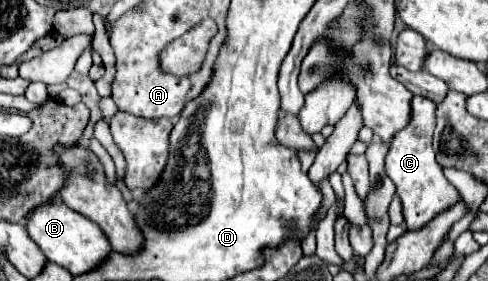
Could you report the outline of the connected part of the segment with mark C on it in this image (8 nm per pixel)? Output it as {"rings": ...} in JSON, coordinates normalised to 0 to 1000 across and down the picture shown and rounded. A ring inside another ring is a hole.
{"rings":[[[850,342],[842,441],[801,498],[801,527],[793,548],[793,584],[789,584],[793,626],[814,662],[814,698],[826,719],[830,804],[838,819],[871,811],[871,797],[879,797],[891,769],[900,769],[900,754],[912,754],[916,740],[941,719],[941,683],[908,626],[908,598],[891,569],[891,534],[883,520],[891,463],[891,384],[895,370],[883,363],[879,349]]]}

